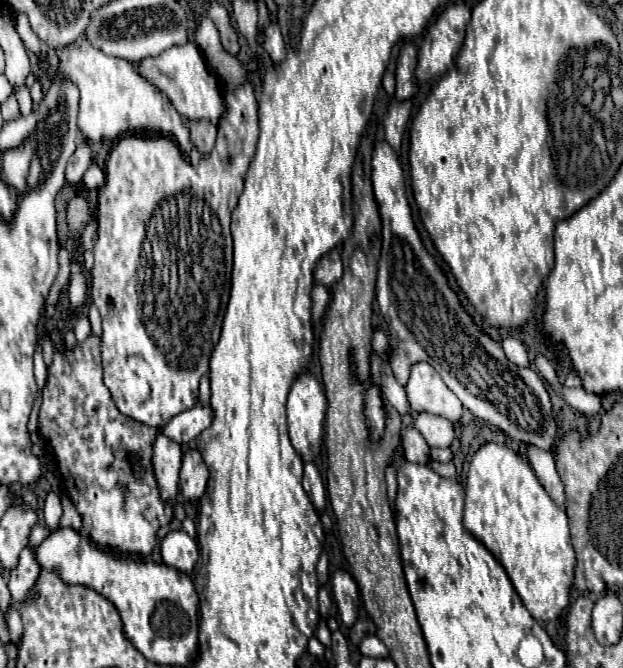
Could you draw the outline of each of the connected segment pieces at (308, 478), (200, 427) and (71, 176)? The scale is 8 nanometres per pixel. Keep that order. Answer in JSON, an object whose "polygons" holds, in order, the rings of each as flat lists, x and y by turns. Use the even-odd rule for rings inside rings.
{"polygons":[[[306,461,304,463,304,479,302,479,302,485,306,489,306,493,310,495,314,507,318,511,324,509,326,505,326,493,324,493,324,483,322,483,322,477,316,469,316,465,312,461]],[[196,403,192,409,182,411,180,415,172,417,170,423,164,427,164,435,178,443,188,443,200,435,212,423,212,407]],[[80,143,76,147,76,151,72,153,68,165,66,165,66,183,68,185,78,185,86,173,86,169,90,167,92,157,90,157,90,149,86,143]]]}

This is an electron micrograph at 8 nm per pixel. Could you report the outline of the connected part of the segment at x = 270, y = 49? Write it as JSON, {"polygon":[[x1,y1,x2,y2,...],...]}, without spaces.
{"polygon":[[276,23,266,25,264,31,262,31,262,35,264,35,262,49,270,55,270,59,274,63,280,63,286,57,286,47,284,47,284,41,282,41,282,35,280,35,278,25]]}

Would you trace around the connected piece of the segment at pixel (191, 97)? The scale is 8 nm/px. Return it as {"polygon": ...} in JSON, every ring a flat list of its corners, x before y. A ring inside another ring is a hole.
{"polygon":[[194,43,176,45,168,51,162,51,158,57,142,59,136,63,136,71,138,75,144,75,144,79,148,79,158,91,164,91,184,119,208,119,212,123,218,123,226,111,224,99,218,93,218,81,214,75,210,75,204,57]]}

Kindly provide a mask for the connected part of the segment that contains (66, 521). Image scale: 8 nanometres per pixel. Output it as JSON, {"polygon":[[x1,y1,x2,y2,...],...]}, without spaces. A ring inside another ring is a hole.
{"polygon":[[62,497,62,507,64,507,64,515,60,519,60,527,72,527,78,531,82,527,82,519,80,519,74,503,70,501,70,497]]}

